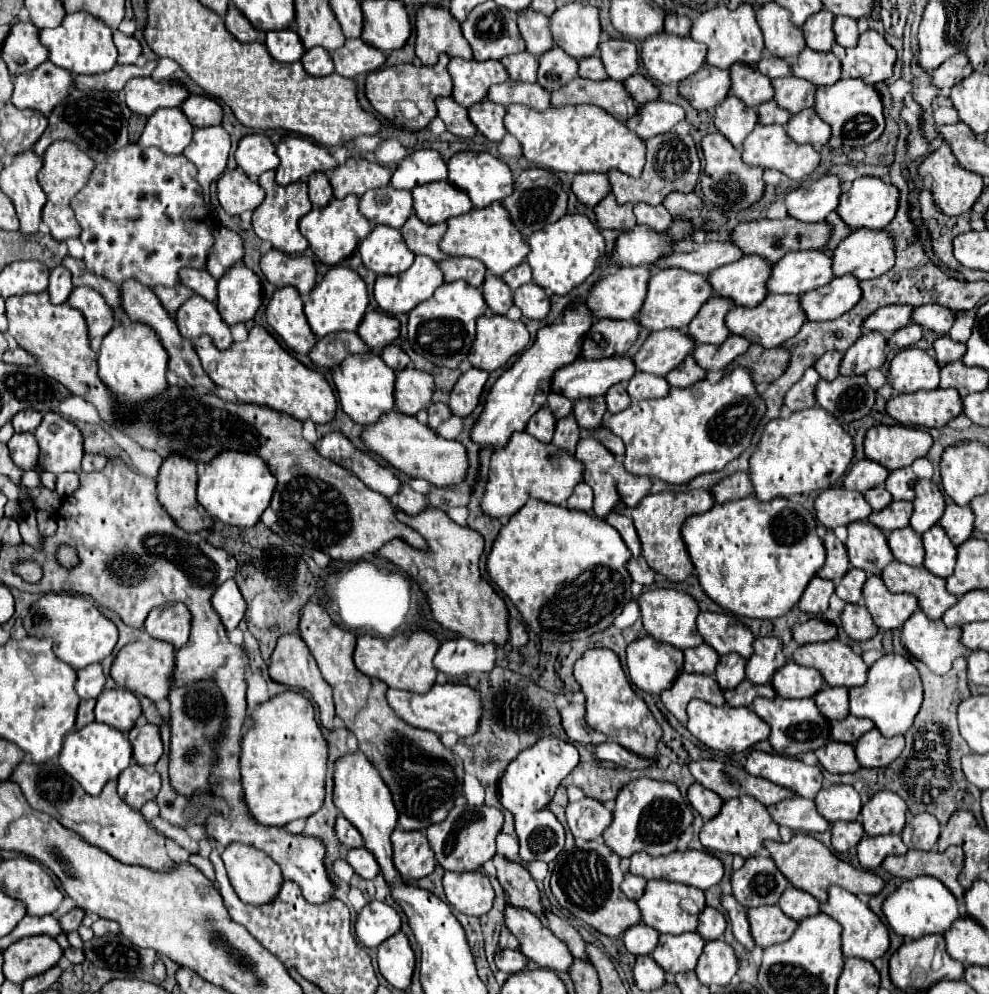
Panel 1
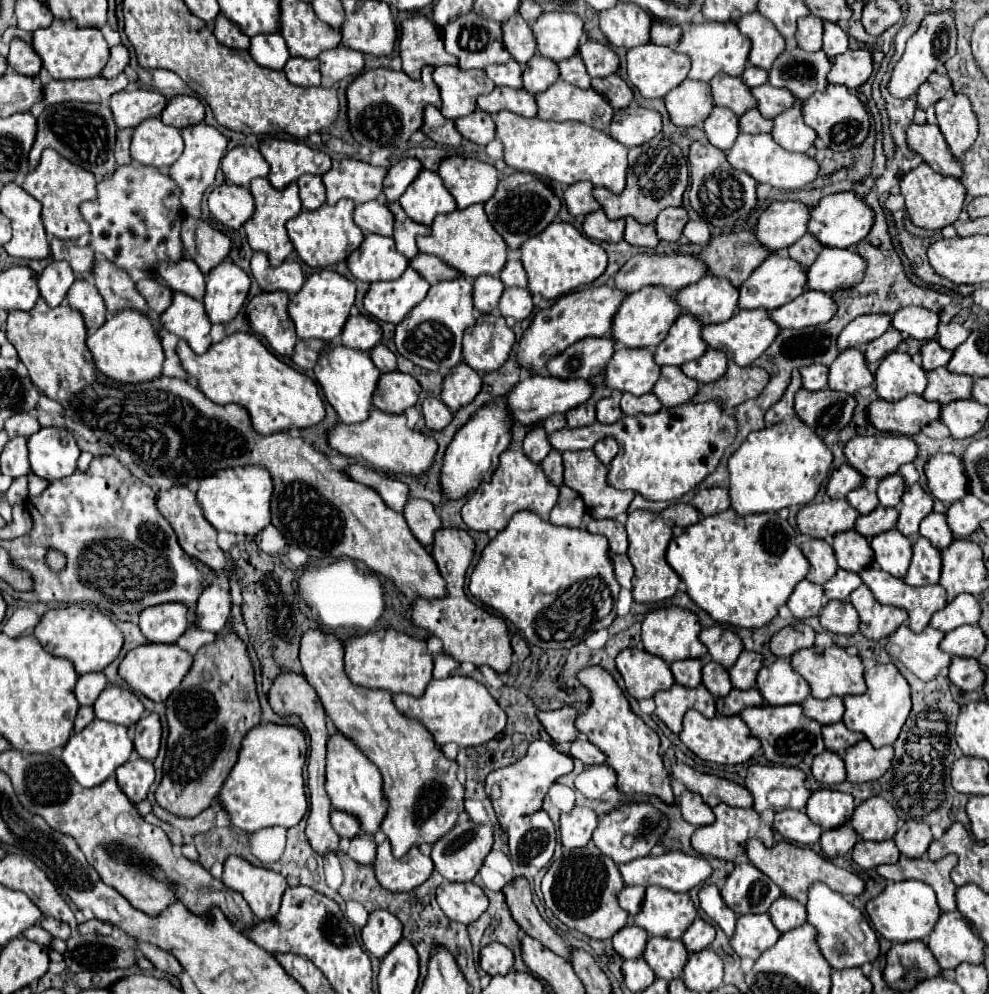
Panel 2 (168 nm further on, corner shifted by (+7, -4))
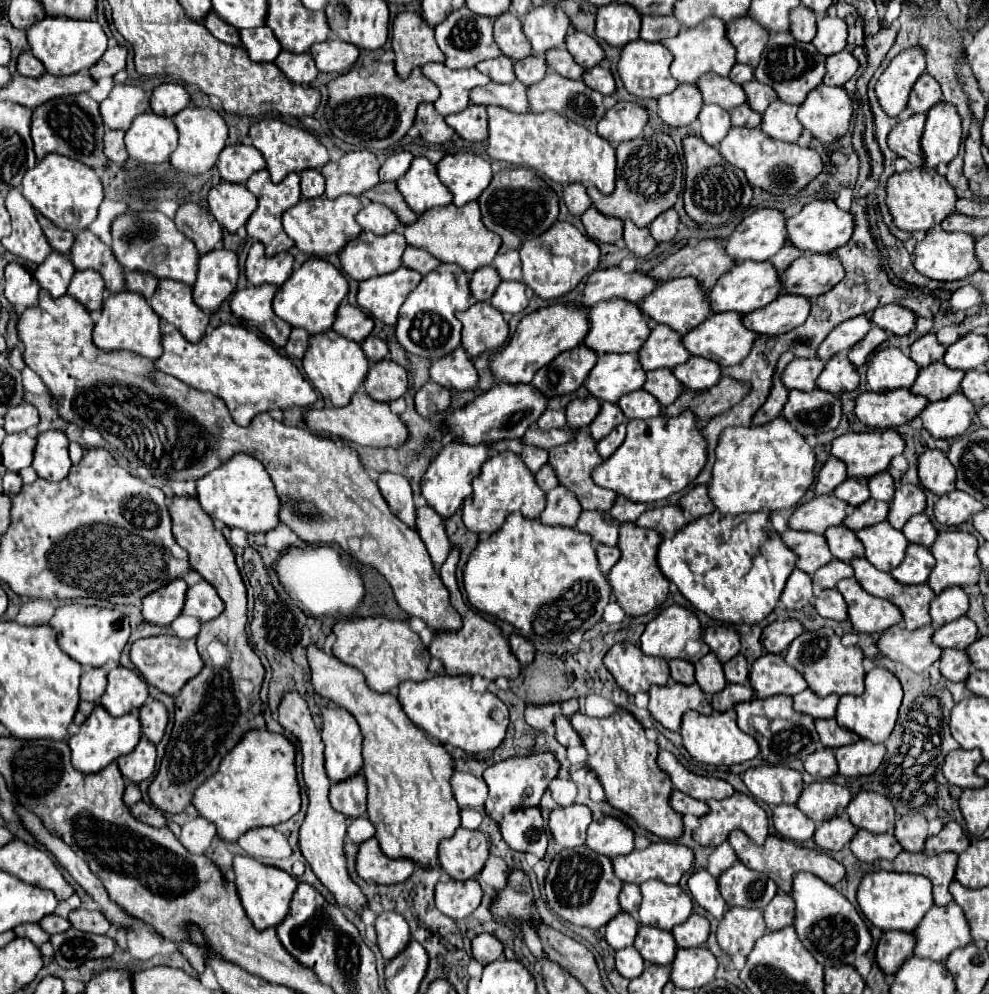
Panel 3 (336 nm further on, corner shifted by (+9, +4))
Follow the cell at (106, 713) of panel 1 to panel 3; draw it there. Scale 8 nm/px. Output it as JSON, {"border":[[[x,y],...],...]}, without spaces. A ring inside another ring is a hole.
{"border":[[[114,667],[108,673],[108,687],[100,697],[100,705],[112,715],[120,717],[134,709],[140,709],[148,697],[146,683],[132,669]]]}

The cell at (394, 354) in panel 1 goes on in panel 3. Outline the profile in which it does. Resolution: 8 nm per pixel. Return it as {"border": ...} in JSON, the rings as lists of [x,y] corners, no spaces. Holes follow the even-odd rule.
{"border":[[[370,335],[370,337],[362,343],[362,351],[364,351],[364,355],[368,357],[370,363],[376,363],[376,361],[382,361],[382,359],[388,357],[388,345],[386,345],[382,339],[374,337],[374,335]]]}

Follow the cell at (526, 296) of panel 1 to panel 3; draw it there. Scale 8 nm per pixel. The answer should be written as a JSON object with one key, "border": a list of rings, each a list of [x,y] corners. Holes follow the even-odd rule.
{"border":[[[502,281],[492,297],[492,305],[502,313],[520,313],[528,305],[526,285],[522,281]]]}

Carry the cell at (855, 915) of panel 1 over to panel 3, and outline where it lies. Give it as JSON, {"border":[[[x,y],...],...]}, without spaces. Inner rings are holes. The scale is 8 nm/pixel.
{"border":[[[798,873],[794,877],[792,897],[796,901],[796,933],[806,949],[816,957],[824,967],[854,965],[856,957],[864,955],[872,947],[872,935],[856,911],[856,907],[834,887],[820,881],[812,873]]]}

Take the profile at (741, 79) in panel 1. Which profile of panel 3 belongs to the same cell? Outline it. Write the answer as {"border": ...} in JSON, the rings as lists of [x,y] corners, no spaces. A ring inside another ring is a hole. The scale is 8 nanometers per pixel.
{"border":[[[704,73],[698,79],[704,103],[716,103],[728,111],[746,103],[746,93],[742,85],[728,81],[728,77],[718,77],[716,73]]]}

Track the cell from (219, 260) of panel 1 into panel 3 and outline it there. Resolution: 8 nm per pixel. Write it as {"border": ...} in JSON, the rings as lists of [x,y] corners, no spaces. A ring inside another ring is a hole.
{"border":[[[196,203],[180,205],[174,223],[180,233],[194,241],[200,255],[210,253],[222,241],[222,227],[214,221],[214,217],[206,209],[202,209]]]}

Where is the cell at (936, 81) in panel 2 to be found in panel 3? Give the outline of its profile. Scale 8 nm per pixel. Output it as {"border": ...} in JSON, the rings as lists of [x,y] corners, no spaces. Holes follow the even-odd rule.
{"border":[[[922,73],[922,77],[916,81],[912,93],[910,93],[910,101],[908,101],[908,107],[914,111],[914,113],[926,113],[932,105],[936,105],[938,101],[942,99],[942,89],[940,89],[940,83],[928,75],[928,73]]]}

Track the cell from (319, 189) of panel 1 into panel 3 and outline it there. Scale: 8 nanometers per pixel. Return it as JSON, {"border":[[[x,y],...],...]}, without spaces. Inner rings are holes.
{"border":[[[306,169],[300,173],[300,187],[302,187],[302,195],[312,199],[312,197],[320,197],[324,195],[324,177],[320,171],[316,169]]]}

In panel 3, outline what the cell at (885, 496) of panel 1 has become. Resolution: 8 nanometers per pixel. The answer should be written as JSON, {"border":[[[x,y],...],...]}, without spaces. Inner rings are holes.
{"border":[[[850,477],[844,483],[838,485],[834,495],[842,501],[846,501],[852,507],[862,505],[864,501],[870,499],[870,489],[868,489],[868,479],[864,477]]]}

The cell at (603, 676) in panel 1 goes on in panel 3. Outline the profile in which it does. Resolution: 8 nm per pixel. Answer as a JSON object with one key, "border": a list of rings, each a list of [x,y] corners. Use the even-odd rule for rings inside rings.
{"border":[[[618,709],[616,713],[602,719],[574,713],[572,725],[588,751],[586,765],[596,771],[600,783],[604,785],[606,801],[634,817],[638,825],[652,831],[654,835],[664,839],[678,839],[682,835],[682,815],[670,805],[672,781],[668,773],[656,765],[658,745],[646,737],[642,723],[626,709]]]}

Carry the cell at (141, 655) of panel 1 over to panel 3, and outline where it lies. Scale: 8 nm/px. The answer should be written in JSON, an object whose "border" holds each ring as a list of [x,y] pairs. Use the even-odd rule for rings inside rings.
{"border":[[[158,635],[134,641],[130,649],[130,661],[146,679],[146,683],[154,685],[158,691],[168,695],[176,695],[182,689],[182,685],[202,669],[202,659],[196,651],[196,641],[194,639],[180,641],[174,635]]]}

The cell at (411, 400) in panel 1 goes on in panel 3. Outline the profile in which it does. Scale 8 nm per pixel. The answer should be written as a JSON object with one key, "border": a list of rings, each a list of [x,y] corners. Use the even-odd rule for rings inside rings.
{"border":[[[384,359],[384,361],[370,365],[364,387],[366,387],[366,393],[374,401],[390,403],[390,401],[394,401],[406,393],[408,373],[398,363]]]}

